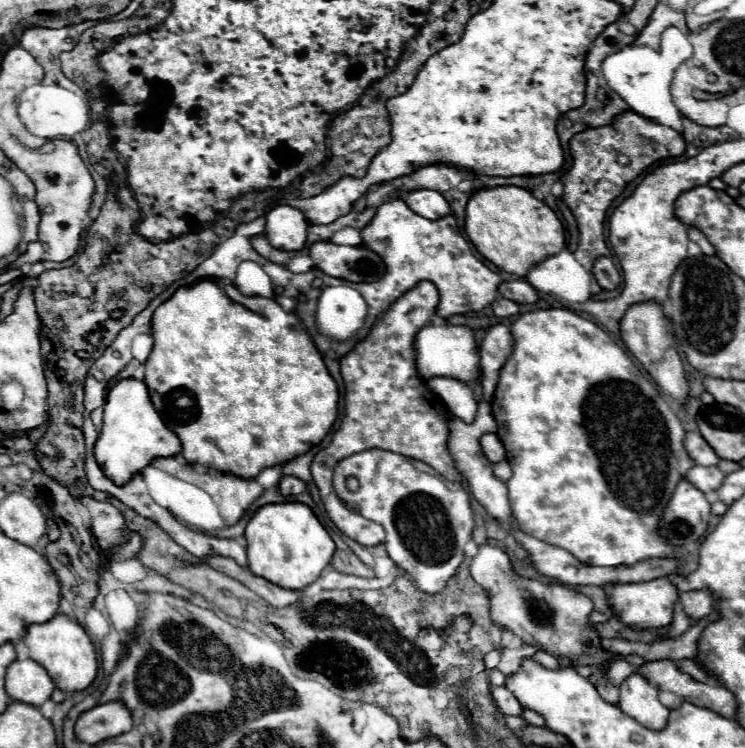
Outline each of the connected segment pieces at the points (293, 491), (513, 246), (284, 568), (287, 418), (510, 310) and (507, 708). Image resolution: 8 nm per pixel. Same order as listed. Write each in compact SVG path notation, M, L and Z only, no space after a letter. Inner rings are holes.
M283 476L283 480L279 482L279 492L283 496L297 496L303 494L307 490L307 484L295 476Z
M497 186L497 188L485 188L471 196L466 206L465 232L472 245L477 248L481 256L485 256L489 262L493 262L499 270L525 278L527 272L539 264L539 260L545 260L547 256L555 256L565 248L565 232L563 224L555 216L555 212L541 200L537 200L531 192L517 186Z
M301 502L265 504L245 528L249 570L287 590L303 590L313 584L323 568L331 562L335 542L317 520L313 510Z
M201 280L195 286L185 286L179 288L167 302L163 302L151 320L151 336L155 340L153 344L153 352L145 362L145 384L149 388L149 396L151 402L155 406L155 410L159 412L159 416L163 418L163 422L167 424L167 428L171 428L183 446L183 456L189 464L201 464L205 468L215 468L221 472L231 472L235 476L241 478L255 478L263 468L269 466L277 466L277 464L285 464L293 458L303 456L305 452L309 452L313 446L317 446L327 432L331 430L333 422L337 420L337 400L339 400L339 392L337 392L337 384L335 380L329 376L321 354L317 352L311 336L307 334L307 330L299 324L299 318L293 312L285 312L275 300L271 298L243 298L239 304L237 300L231 300L221 288L219 284L215 284L213 280ZM319 388L325 388L325 394L319 392Z
M501 296L491 306L493 306L493 312L495 312L497 318L511 318L511 316L515 316L519 312L519 304L515 304L513 300L501 298Z
M493 686L491 688L491 694L493 694L493 700L497 702L497 706L499 706L499 710L503 714L507 714L507 716L521 716L523 714L525 708L519 704L519 700L515 698L515 694L509 692L507 688Z

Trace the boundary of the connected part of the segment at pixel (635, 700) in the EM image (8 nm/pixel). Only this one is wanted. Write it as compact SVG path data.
M631 674L621 684L619 708L645 728L663 730L667 726L669 708L659 702L657 688L651 686L641 674Z

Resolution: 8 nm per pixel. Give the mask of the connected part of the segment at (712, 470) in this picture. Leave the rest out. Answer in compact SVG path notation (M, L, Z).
M693 466L685 474L685 478L693 486L697 486L701 492L705 492L705 494L715 492L715 488L719 488L719 484L723 484L723 476L725 474L717 466L709 466L709 468L705 468L705 466Z

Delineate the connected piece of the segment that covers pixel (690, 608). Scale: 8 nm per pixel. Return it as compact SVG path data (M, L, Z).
M693 590L693 592L681 592L679 600L683 604L683 610L689 618L701 620L711 614L713 600L709 596L709 590Z

